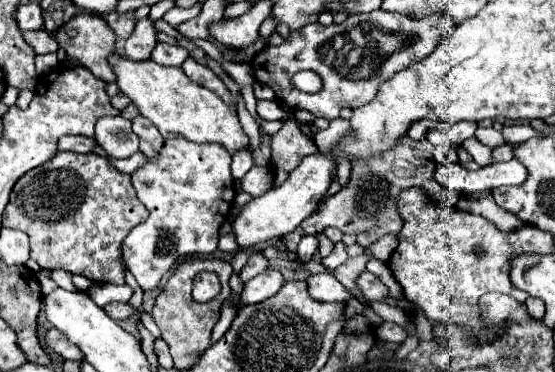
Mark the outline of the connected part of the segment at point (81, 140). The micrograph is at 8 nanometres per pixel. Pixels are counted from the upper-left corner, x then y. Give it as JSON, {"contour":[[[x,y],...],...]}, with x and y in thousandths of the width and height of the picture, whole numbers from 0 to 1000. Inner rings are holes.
{"contour":[[[148,360],[141,366],[115,366],[108,371],[108,403],[130,403],[130,409],[166,409],[177,392],[173,371],[155,371]]]}

